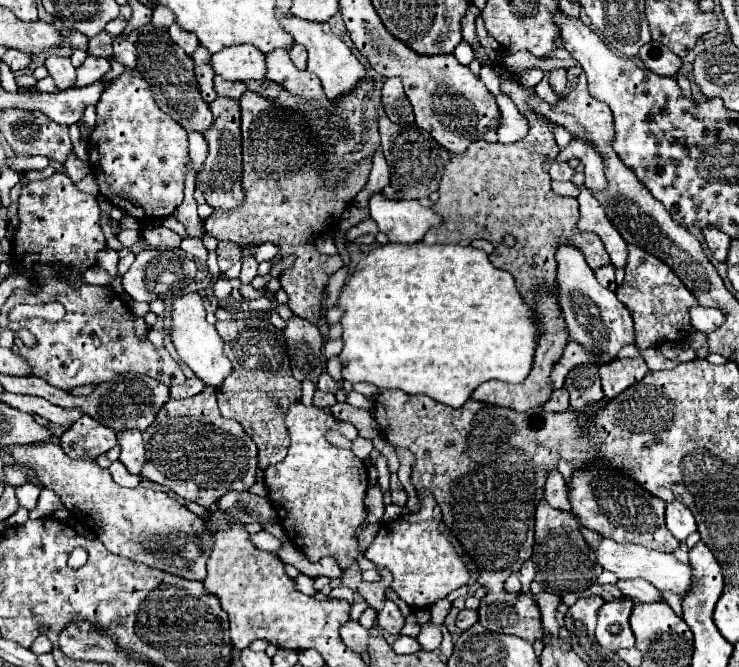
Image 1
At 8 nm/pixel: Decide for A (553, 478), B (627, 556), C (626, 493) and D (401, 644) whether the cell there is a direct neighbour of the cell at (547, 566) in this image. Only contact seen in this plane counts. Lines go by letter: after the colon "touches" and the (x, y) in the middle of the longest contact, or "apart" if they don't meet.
A: touches (554, 506)
B: touches (597, 560)
C: touches (575, 517)
D: apart

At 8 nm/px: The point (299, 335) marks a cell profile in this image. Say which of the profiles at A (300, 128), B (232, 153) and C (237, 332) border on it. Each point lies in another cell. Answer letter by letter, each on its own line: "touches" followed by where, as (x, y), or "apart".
A: touches (304, 318)
B: apart
C: touches (289, 358)

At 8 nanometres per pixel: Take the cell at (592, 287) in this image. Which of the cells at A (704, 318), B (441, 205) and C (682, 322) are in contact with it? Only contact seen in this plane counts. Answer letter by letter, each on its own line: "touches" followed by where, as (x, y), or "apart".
A: apart
B: touches (556, 261)
C: touches (630, 315)

